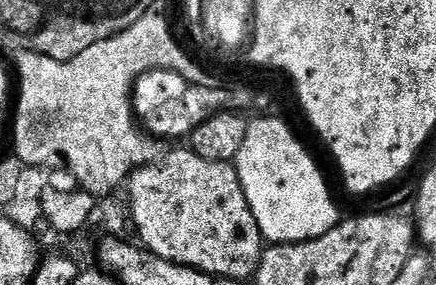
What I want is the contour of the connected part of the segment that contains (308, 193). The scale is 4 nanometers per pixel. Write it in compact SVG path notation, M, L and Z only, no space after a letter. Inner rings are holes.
M258 116L250 122L248 136L244 136L244 144L240 147L236 159L236 169L240 176L240 184L244 188L244 196L248 196L248 204L252 208L252 216L256 216L256 224L260 228L263 239L267 243L307 242L313 238L324 236L338 225L340 215L330 190L326 187L326 178L314 158L298 143L298 138L278 118Z

